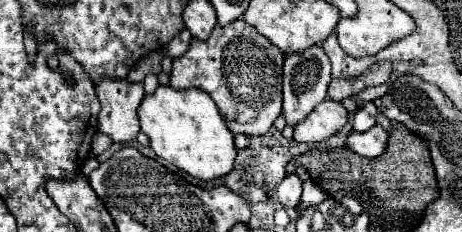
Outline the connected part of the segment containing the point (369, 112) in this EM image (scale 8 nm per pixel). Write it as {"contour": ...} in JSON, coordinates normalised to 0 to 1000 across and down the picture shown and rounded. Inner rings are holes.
{"contour":[[[792,444],[771,496],[766,496],[766,565],[775,573],[788,573],[797,565],[801,547],[814,539],[814,453],[810,444]]]}

